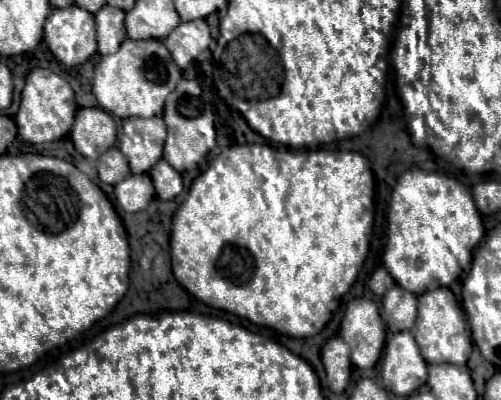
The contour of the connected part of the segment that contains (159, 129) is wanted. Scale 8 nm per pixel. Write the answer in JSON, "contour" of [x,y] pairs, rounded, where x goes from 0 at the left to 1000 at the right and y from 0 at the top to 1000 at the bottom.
{"contour":[[[257,293],[246,303],[238,373],[257,398],[265,433],[293,433],[321,398],[329,343],[333,328],[321,293]]]}

